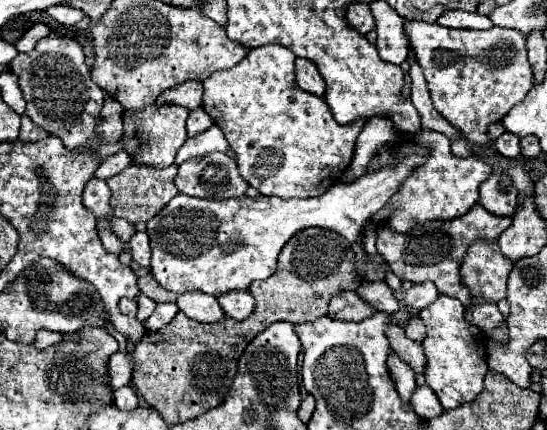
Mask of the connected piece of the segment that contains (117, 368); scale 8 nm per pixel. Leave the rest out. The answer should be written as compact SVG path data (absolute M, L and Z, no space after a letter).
M115 352L109 358L109 364L107 364L109 388L111 390L119 390L121 386L129 384L131 372L133 372L133 360L131 360L131 356L129 354L123 354L123 352Z

